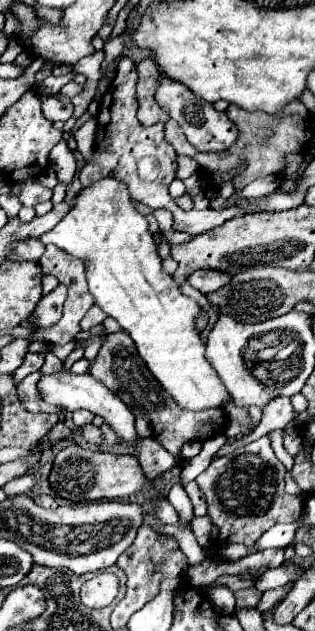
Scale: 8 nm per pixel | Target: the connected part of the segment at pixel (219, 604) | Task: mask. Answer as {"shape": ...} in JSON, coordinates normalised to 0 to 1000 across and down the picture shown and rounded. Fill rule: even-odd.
{"shape":[[[711,929],[663,930],[660,933],[663,951],[670,956],[705,970],[705,973],[737,973],[749,964],[749,951],[737,935],[711,932]]]}

